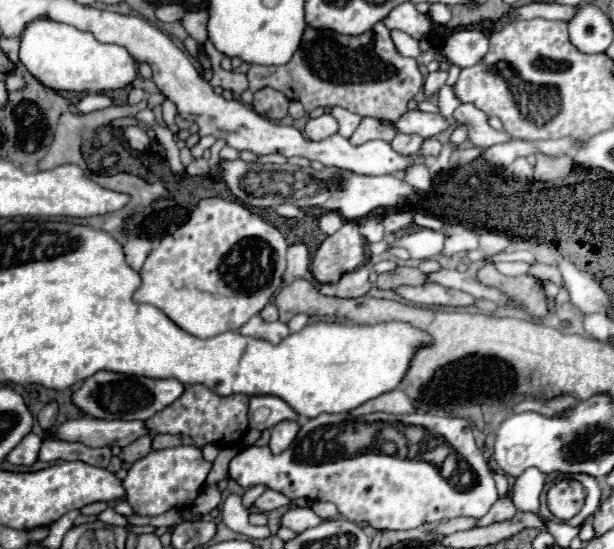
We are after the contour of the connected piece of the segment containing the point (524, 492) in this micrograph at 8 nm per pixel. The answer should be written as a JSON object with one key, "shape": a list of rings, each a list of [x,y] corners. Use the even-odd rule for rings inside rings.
{"shape":[[[526,469],[514,485],[514,507],[518,511],[538,513],[540,509],[540,493],[544,489],[544,473],[538,469]]]}

